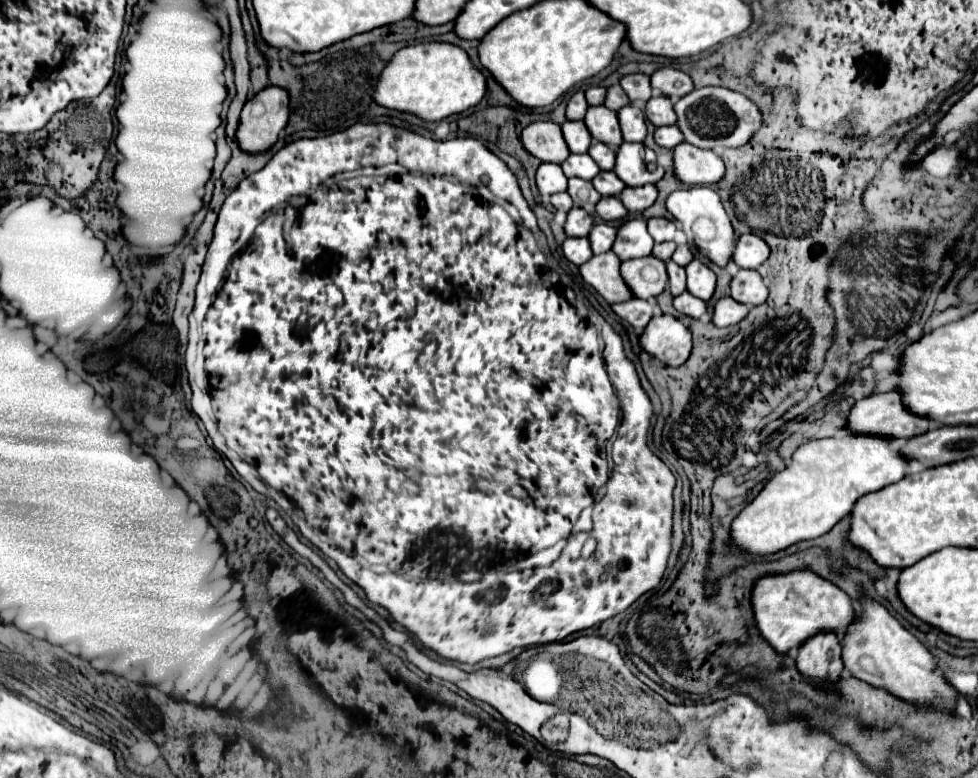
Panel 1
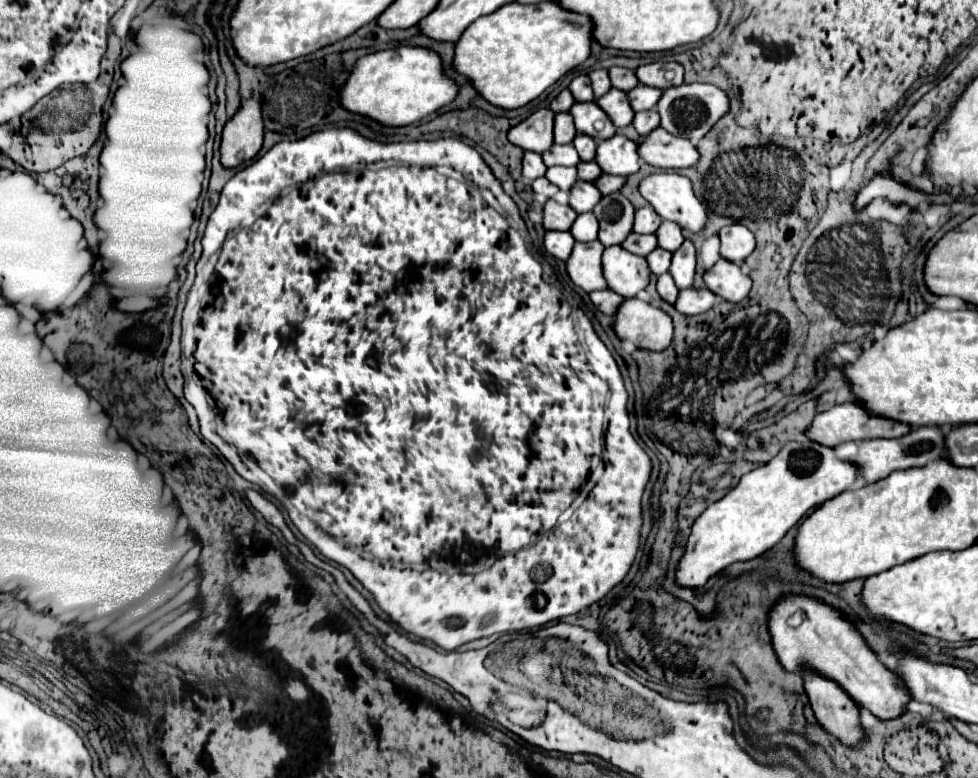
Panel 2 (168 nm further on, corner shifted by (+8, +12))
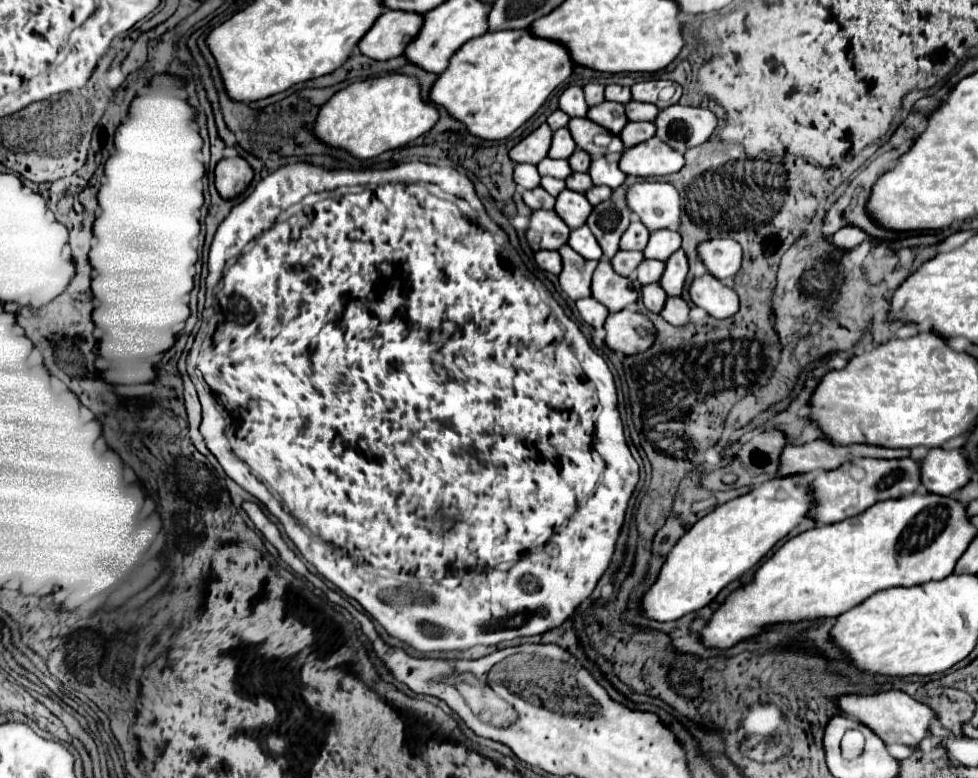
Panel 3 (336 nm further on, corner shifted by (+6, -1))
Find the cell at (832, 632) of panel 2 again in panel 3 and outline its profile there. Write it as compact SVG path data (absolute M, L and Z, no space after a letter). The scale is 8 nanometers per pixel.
M898 690L876 696L842 696L838 700L838 706L844 710L844 714L856 716L860 722L870 726L886 744L904 744L912 748L916 748L924 740L932 720L936 718L934 710L928 708L924 702L918 702Z

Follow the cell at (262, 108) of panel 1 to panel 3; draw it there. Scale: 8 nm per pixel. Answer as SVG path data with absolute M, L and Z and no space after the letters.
M222 158L214 170L214 186L224 200L232 200L248 188L252 176L254 172L244 158Z

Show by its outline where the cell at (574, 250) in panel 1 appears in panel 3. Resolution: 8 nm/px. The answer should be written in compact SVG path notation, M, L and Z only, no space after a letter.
M540 250L534 254L534 260L538 264L538 268L550 272L550 274L558 274L562 270L562 258L558 256L558 252L546 252Z

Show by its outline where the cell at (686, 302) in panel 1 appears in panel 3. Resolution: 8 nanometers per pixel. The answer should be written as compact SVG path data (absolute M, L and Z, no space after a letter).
M650 284L650 286L640 288L640 298L650 312L660 312L666 300L666 292L658 284Z

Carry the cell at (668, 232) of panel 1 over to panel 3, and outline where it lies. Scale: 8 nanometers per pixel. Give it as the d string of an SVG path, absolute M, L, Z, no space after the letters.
M632 222L620 238L620 250L644 250L648 242L648 228L642 222Z

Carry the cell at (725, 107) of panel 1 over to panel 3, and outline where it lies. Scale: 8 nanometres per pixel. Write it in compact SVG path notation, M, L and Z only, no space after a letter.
M668 106L658 112L656 136L678 152L702 144L716 128L716 116L706 108Z

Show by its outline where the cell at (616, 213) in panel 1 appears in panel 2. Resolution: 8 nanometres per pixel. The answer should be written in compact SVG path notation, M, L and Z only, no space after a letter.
M578 181L578 185L574 185L570 189L570 207L576 213L586 213L586 211L592 211L594 209L594 205L600 201L600 197L602 195L594 187L594 183Z

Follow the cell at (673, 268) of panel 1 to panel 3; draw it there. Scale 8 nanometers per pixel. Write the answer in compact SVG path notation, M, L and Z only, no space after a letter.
M642 260L638 270L636 270L640 284L658 282L662 272L664 272L664 262L658 262L658 260Z

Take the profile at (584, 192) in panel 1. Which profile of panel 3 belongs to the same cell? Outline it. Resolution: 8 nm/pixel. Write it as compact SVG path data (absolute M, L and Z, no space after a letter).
M544 176L542 180L540 180L540 186L550 194L550 196L558 196L564 188L566 188L566 184L564 184L564 180L558 180L558 178L550 178L550 176Z

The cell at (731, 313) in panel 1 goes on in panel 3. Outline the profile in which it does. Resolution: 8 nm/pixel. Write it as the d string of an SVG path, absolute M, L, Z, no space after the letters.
M666 298L660 316L674 326L684 326L688 322L688 304L682 298Z

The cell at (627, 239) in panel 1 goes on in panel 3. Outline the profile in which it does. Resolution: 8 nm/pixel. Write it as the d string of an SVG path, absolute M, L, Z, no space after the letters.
M612 200L600 202L592 208L586 226L596 236L606 258L612 258L618 252L618 242L624 230L630 224L630 210L626 204L614 204Z

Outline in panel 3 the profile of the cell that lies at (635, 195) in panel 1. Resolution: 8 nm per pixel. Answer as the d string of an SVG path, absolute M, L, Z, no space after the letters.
M592 186L590 190L586 190L586 192L584 192L584 196L592 202L592 206L596 206L596 204L600 204L600 202L608 200L608 198L610 198L610 194L612 194L612 190L610 190L610 188L606 188L606 186Z

